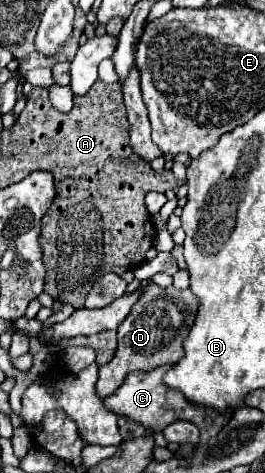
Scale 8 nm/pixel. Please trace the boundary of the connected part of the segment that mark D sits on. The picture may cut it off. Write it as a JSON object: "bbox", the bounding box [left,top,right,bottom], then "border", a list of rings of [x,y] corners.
{"bbox":[96,284,198,396],"border":[[[150,284],[134,304],[124,324],[120,324],[118,328],[118,348],[114,358],[108,364],[100,366],[96,396],[110,396],[124,382],[124,376],[128,372],[150,372],[152,368],[156,368],[154,364],[174,364],[174,358],[182,356],[182,338],[188,334],[194,322],[196,308],[198,300],[190,290],[176,290],[174,286],[160,288],[156,284]]]}

